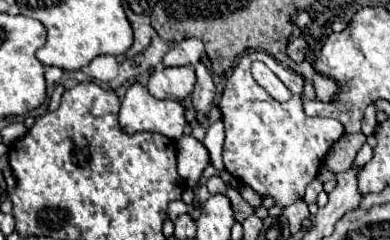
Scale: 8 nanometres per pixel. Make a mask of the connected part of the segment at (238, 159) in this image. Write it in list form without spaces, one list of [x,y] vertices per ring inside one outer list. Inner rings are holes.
[[[248,51],[234,65],[234,71],[232,71],[232,75],[226,81],[222,99],[218,103],[218,109],[222,111],[222,119],[224,119],[224,125],[226,125],[226,139],[224,139],[224,151],[222,151],[226,171],[234,179],[238,179],[240,183],[252,187],[260,197],[272,197],[278,207],[286,207],[286,205],[298,201],[300,197],[304,197],[304,189],[316,177],[318,169],[324,163],[324,157],[326,157],[328,149],[344,135],[344,129],[342,129],[340,121],[324,119],[324,117],[308,117],[304,113],[302,99],[300,99],[302,87],[304,87],[304,79],[298,73],[294,73],[294,71],[286,69],[284,65],[280,65],[272,55],[268,55],[266,51]],[[254,61],[264,61],[270,67],[270,71],[292,91],[292,99],[290,101],[280,103],[280,101],[272,99],[252,79],[250,67],[252,67]]]

